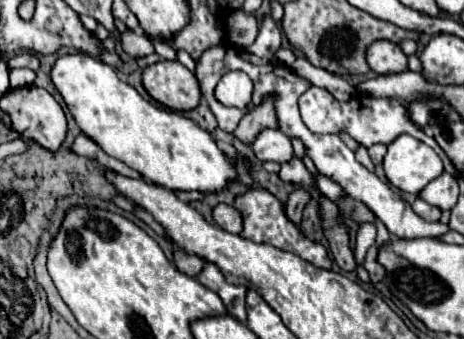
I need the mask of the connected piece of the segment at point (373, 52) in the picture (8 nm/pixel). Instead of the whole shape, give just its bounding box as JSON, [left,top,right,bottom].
[366,41,408,75]

